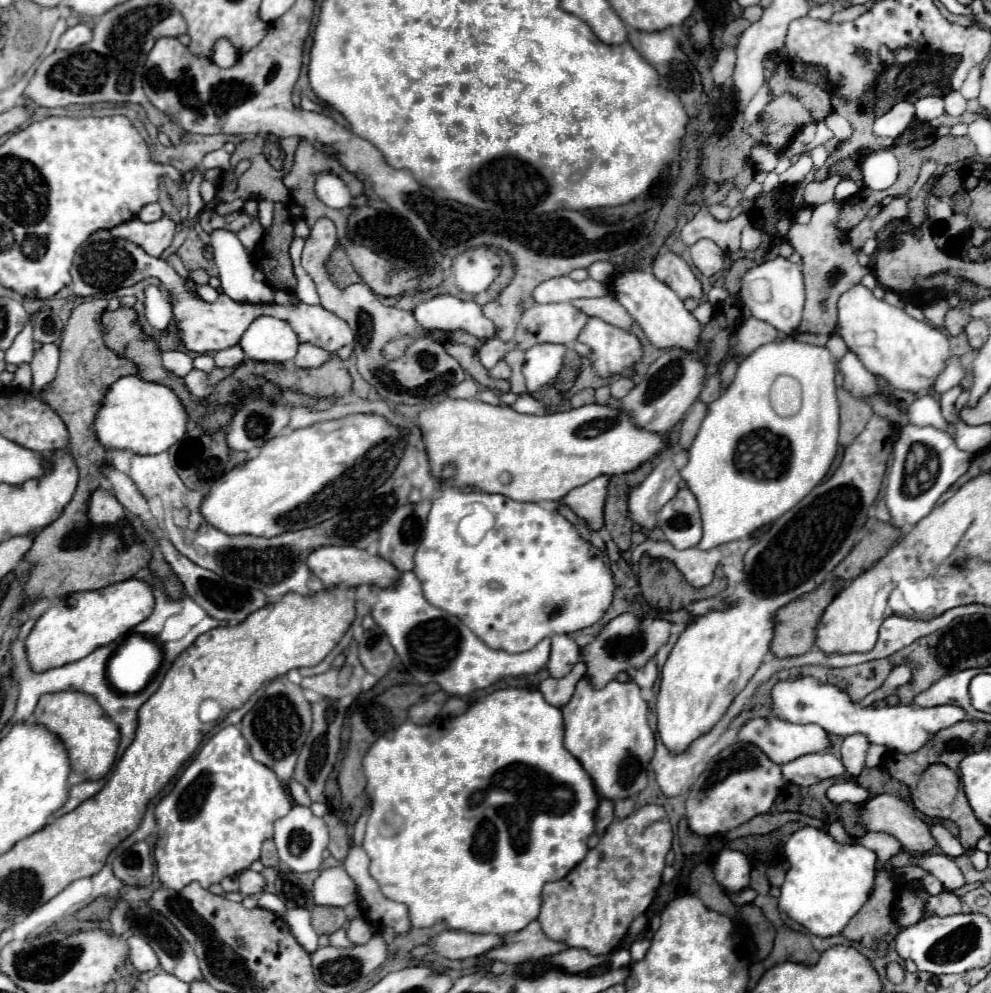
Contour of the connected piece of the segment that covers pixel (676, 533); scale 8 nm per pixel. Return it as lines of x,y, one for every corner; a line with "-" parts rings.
683,487
659,511
659,529
675,549
689,549
701,541
701,515
695,495

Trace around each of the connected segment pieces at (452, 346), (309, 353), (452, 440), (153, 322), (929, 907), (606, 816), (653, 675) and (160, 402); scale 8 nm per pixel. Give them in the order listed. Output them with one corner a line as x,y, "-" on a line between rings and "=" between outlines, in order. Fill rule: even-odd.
445,343
445,349
449,355
453,355
459,365
463,365
463,369
481,385
489,387
489,389
499,389
503,393
509,391
509,381
499,381
499,379
493,379
489,375
489,371
481,365
479,361
479,355
473,347
467,347
467,345
461,345
461,343
=
301,343
299,353
291,361
291,365
297,367
297,369
319,367
319,365
323,365
323,349
315,347
315,345
309,345
309,343
=
447,399
427,405
417,415
417,423
423,431
423,445
435,479
441,481
441,471
451,465
455,467
455,477
451,479
455,487
475,487
483,493
501,493
523,503
559,501
571,489
581,487
599,475
629,473
667,447
665,435
635,427
627,413
611,409
609,405
583,405
553,415
525,415
511,407
489,405
477,399
=
157,285
145,287
145,319
153,329
167,335
167,327
169,323
175,321
175,317
173,317
173,299
165,289
=
943,889
939,895
931,895
927,899
925,911
935,915
955,915
955,913
961,913
961,899
951,891
=
601,799
599,809
597,809
597,821
595,821
595,831
597,831
597,835
601,837
613,821
615,821
613,801
609,801
609,799
=
647,661
647,665
643,669
635,669
633,673
633,681
639,685
639,687
653,687
657,679
657,665
655,661
=
137,375
117,379
105,393
93,421
93,433
105,449
127,449
135,455
155,455
167,451
183,439
187,413
177,395
159,383
143,381

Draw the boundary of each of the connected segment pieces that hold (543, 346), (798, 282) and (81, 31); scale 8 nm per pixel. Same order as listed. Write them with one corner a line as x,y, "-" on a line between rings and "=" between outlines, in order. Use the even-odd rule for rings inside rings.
539,343
525,351
523,375
527,381
527,391
539,391
545,385
553,383
563,363
565,347
555,343
=
775,257
761,265
755,265
753,269
745,271
745,275
741,277
739,301
751,311
755,319
773,325
777,331
793,335
795,329
799,327
801,313
803,313
803,301
805,301
801,265
791,263
785,257
=
79,23
75,27
69,27
61,35
57,49
75,49
79,45
85,45
87,41
91,41
91,27
85,25
85,23

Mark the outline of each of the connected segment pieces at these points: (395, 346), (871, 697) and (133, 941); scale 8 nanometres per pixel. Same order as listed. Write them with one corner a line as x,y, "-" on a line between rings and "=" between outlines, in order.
395,339
395,341
391,341
391,343
385,345
383,353
385,353
387,359
397,359
405,351
407,345
409,345
409,339
=
905,665
895,667
895,669
891,671
891,675
887,677
887,681
883,683
883,687
879,687
879,689
877,689
877,691
873,691
873,693
869,693
863,701
859,701
859,705
869,707
869,705
873,705
875,701
881,701
881,699
889,697
891,693
895,693
895,689
897,689
897,687
901,687
901,685
909,683
909,679
911,679
911,669
909,669
909,667
905,667
=
131,935
127,943
129,943
129,961
137,973
153,971
159,967
159,959
155,957
155,951
151,949
151,945
147,945
147,941
143,941
143,937

